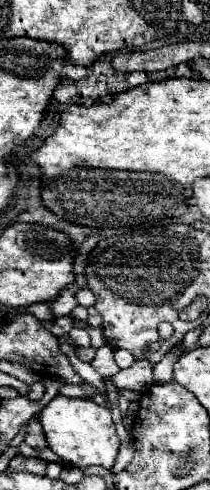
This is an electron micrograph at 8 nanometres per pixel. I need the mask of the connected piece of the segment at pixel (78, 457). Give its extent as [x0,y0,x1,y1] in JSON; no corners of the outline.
[39,396,119,470]

